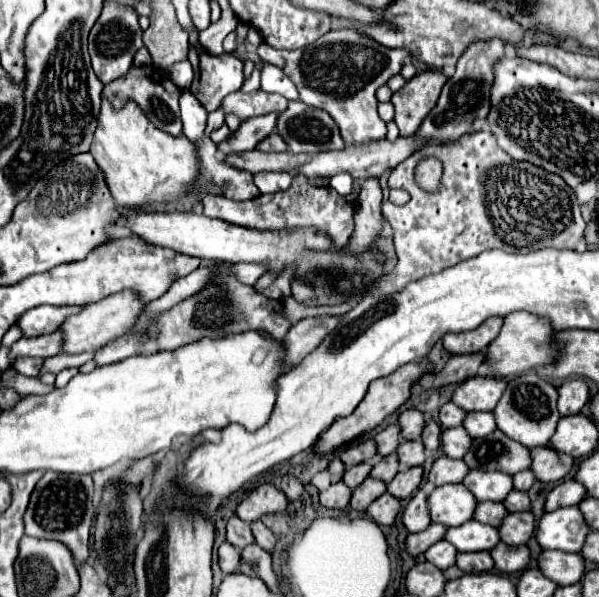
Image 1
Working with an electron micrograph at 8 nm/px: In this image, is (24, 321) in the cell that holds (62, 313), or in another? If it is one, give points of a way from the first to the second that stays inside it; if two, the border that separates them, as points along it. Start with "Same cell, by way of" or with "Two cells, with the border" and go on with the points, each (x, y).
Same cell, by way of (54, 315)

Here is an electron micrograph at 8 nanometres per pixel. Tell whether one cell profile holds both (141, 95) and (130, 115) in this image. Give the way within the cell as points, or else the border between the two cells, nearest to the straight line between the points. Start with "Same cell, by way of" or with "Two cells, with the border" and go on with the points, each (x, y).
Two cells, with the border (102, 98), (107, 98), (111, 102), (112, 107), (117, 110), (123, 108), (125, 102), (134, 101), (142, 110), (142, 113), (158, 129), (166, 133)

